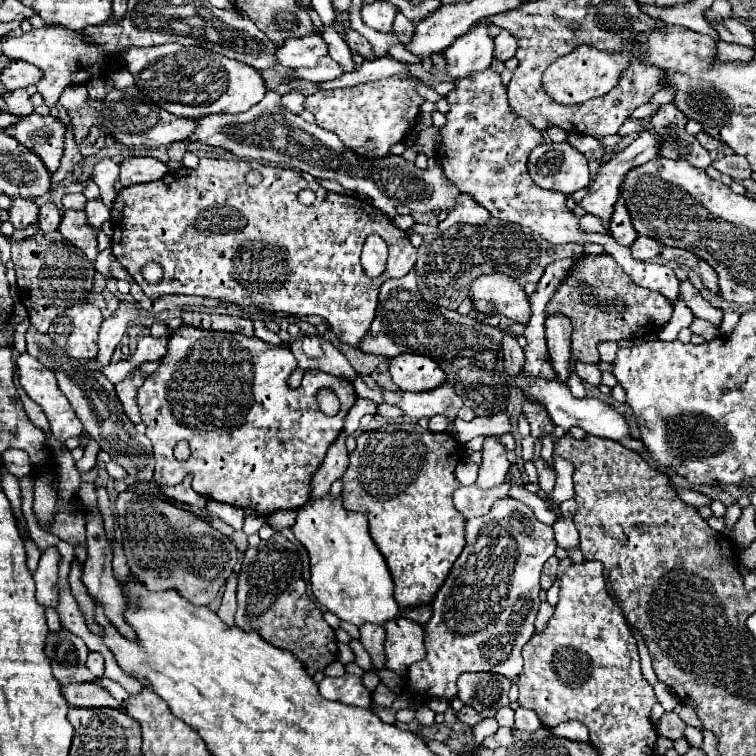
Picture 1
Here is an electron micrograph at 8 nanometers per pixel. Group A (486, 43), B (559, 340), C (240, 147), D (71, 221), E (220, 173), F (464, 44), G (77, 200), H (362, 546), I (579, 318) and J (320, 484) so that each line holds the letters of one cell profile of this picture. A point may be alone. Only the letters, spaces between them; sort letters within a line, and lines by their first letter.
A F
B
C
D
E
G
H
I
J

